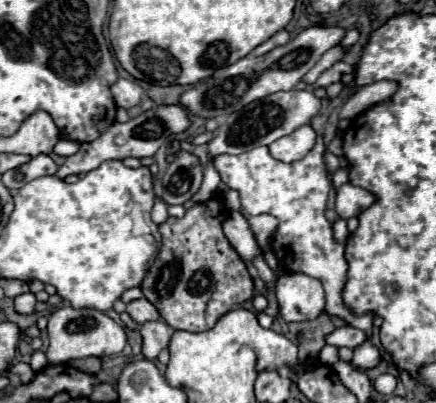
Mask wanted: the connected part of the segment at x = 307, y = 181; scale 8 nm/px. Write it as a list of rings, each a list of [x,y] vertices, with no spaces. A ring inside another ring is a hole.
[[[318,137],[314,149],[300,161],[294,163],[280,163],[270,153],[268,147],[254,147],[240,155],[218,155],[214,159],[214,167],[220,173],[222,181],[240,193],[242,209],[250,215],[274,215],[282,223],[272,235],[270,247],[278,259],[278,265],[286,273],[306,273],[322,281],[326,291],[326,311],[344,319],[348,325],[362,329],[366,333],[366,341],[354,349],[352,363],[360,369],[376,367],[380,361],[380,351],[372,343],[372,315],[354,315],[342,303],[340,291],[346,281],[346,259],[344,259],[344,245],[334,239],[334,231],[330,221],[324,217],[326,199],[330,191],[324,153],[326,146],[322,137]]]

